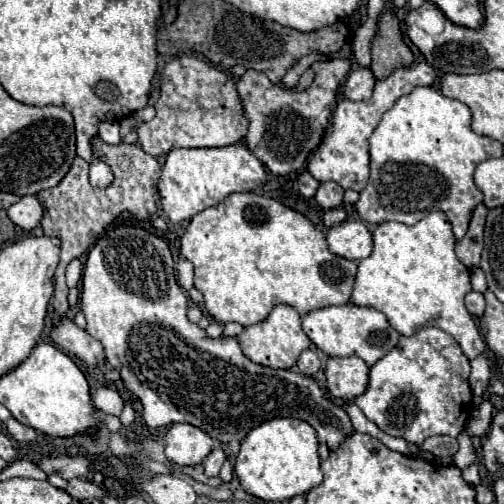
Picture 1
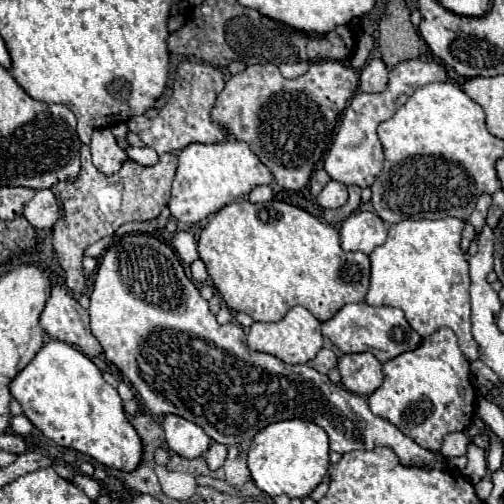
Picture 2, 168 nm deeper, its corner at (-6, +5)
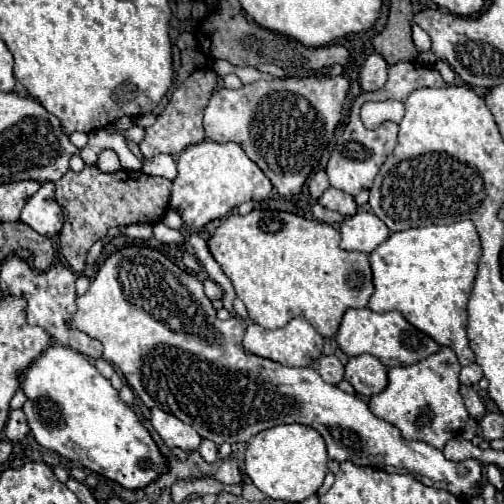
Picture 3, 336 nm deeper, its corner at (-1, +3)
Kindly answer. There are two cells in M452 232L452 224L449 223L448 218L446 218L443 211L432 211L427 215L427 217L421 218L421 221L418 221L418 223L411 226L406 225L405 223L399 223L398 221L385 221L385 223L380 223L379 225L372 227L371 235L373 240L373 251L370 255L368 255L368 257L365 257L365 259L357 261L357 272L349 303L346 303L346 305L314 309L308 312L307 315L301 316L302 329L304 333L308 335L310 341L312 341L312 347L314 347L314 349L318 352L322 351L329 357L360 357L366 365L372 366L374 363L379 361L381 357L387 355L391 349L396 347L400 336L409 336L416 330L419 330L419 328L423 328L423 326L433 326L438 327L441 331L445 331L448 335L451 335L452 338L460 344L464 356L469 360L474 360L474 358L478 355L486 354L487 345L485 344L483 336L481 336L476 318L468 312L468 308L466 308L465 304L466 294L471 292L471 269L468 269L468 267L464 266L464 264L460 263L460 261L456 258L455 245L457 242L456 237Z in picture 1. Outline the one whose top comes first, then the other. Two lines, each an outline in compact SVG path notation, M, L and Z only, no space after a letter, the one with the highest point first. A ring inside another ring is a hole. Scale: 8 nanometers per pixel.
M432 211L415 225L385 221L372 227L373 251L357 261L349 302L384 313L401 336L423 326L438 327L460 344L469 360L487 353L476 318L468 312L465 297L471 292L471 269L456 258L452 224L443 211Z
M350 302L346 305L314 309L301 316L301 326L316 351L322 351L329 357L360 357L368 366L374 365L394 349L401 336L390 327L384 313L372 307L361 307Z

